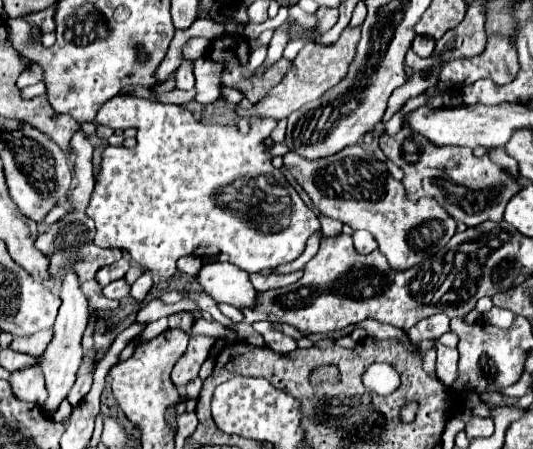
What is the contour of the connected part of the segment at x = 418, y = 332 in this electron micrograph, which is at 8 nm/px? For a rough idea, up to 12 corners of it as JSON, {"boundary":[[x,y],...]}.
{"boundary":[[447,315],[419,321],[407,331],[417,343],[423,339],[439,339],[449,331]]}

